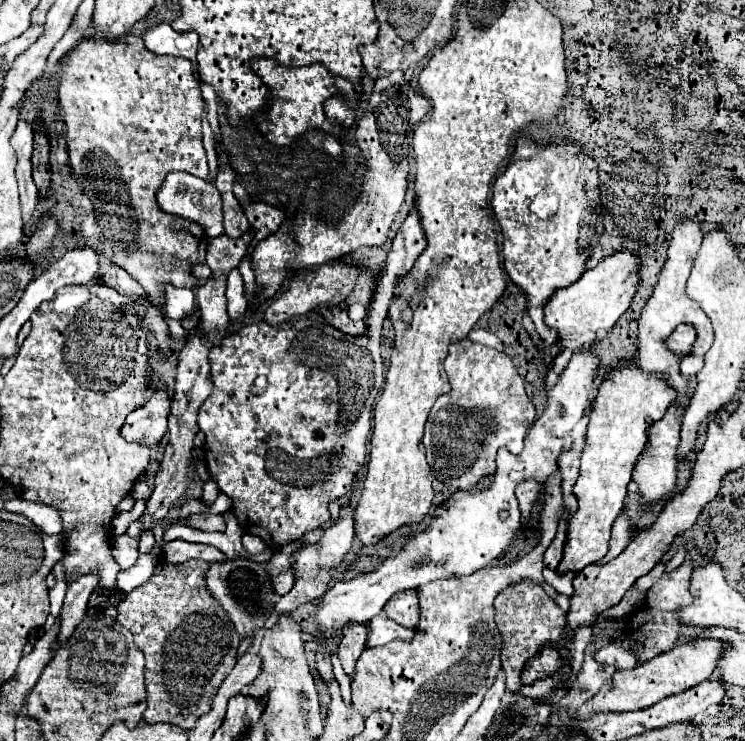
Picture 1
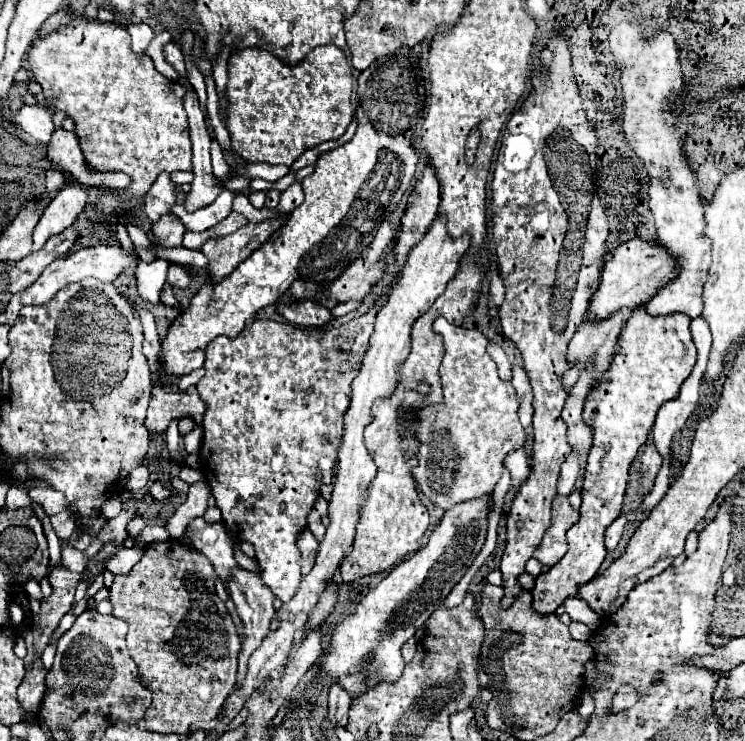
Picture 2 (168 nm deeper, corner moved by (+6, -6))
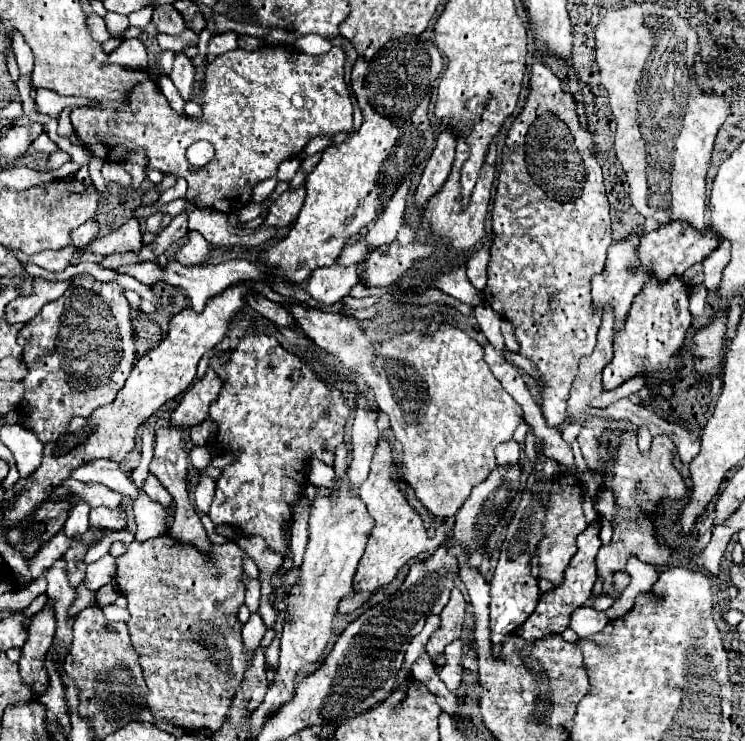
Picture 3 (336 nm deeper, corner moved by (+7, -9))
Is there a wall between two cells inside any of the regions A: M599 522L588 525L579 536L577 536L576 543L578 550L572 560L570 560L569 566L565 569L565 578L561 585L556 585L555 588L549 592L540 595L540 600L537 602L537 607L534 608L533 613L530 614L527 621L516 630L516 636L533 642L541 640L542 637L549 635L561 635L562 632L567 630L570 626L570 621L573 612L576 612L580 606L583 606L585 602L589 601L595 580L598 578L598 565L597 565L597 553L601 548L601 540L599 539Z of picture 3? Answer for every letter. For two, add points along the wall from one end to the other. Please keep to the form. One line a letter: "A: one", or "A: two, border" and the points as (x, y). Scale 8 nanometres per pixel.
A: one

